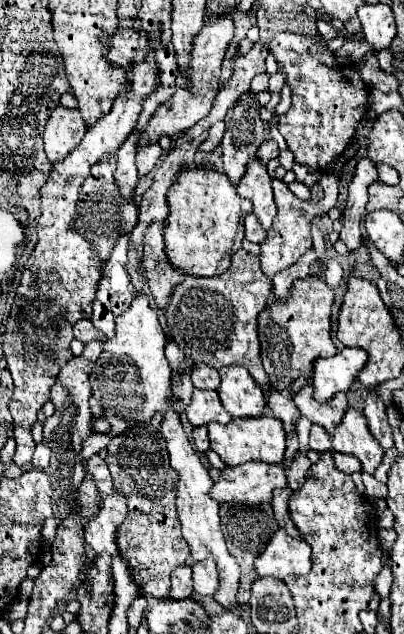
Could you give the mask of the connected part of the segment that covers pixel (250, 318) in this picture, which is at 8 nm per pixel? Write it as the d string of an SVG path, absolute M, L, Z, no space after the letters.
M247 251L233 253L231 267L215 277L189 277L175 285L171 305L165 309L167 331L171 341L187 353L195 363L205 363L215 369L227 365L243 365L261 387L269 387L267 373L261 363L257 337L257 315L267 307L271 295L271 279L263 273L261 261Z

